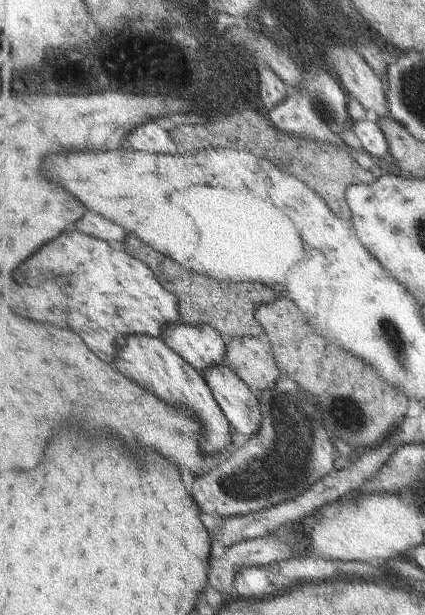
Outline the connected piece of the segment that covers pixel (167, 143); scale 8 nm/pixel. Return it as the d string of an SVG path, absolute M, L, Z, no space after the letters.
M149 121L145 125L139 125L139 129L133 129L129 135L127 135L127 141L131 147L135 149L141 149L141 151L155 151L155 153L171 153L171 155L177 155L177 145L173 143L173 139L169 137L169 133Z

